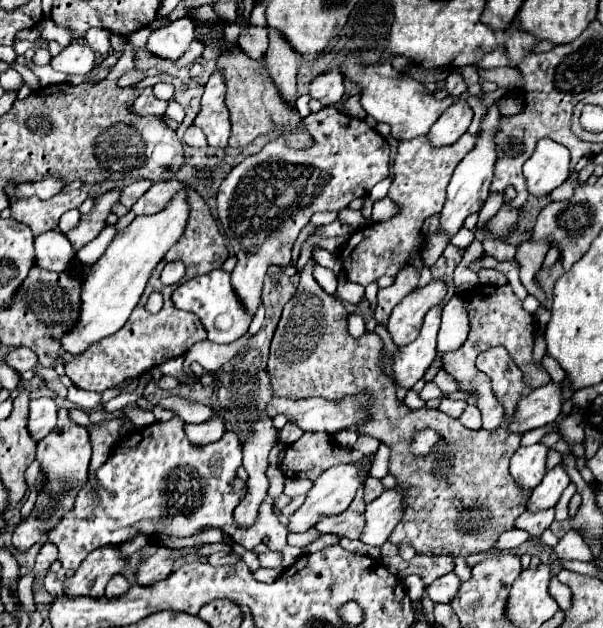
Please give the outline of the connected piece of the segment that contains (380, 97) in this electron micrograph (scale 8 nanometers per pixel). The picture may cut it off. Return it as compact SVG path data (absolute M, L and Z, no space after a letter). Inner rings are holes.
M348 54L342 62L344 76L350 78L354 84L362 90L362 108L368 116L372 116L376 122L386 122L392 128L392 136L396 140L410 140L422 134L428 134L432 124L456 102L454 98L436 100L432 94L426 92L424 84L396 72L390 62L384 64L372 64L372 66L360 66L358 58L354 54Z

